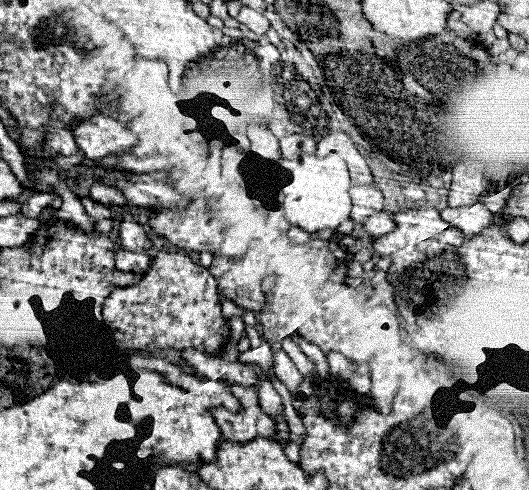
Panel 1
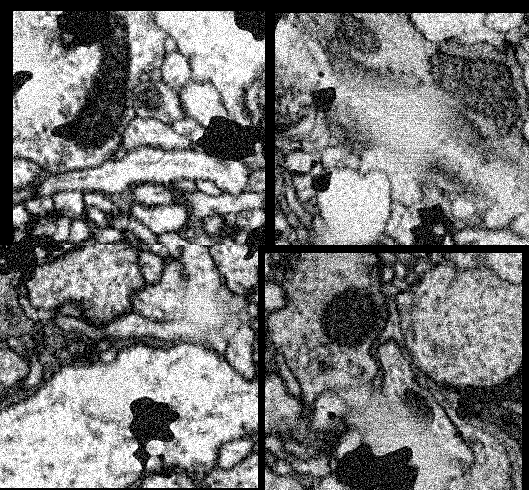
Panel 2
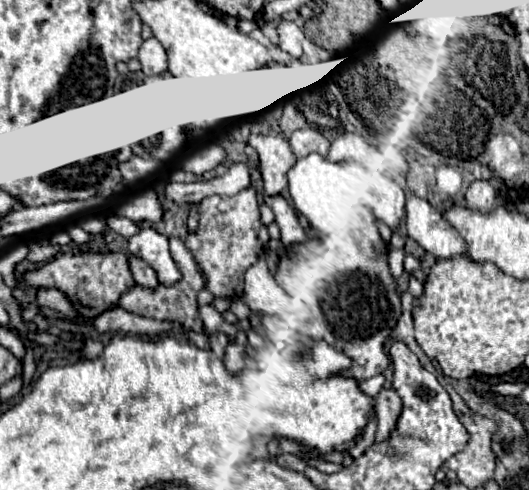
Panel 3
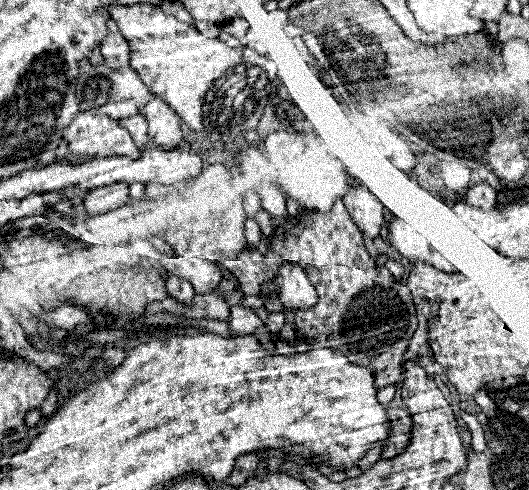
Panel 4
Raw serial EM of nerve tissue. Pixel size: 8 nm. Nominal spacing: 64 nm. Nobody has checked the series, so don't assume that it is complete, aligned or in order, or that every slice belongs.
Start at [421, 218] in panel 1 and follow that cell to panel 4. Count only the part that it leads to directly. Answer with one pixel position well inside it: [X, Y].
[517, 230]

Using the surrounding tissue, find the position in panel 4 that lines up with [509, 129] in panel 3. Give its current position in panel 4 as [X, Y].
[510, 131]

